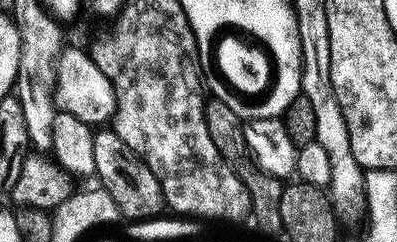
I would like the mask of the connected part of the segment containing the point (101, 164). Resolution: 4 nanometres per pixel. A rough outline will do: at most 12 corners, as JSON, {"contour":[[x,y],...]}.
{"contour":[[113,129],[95,131],[94,178],[124,220],[164,210],[153,169]]}

